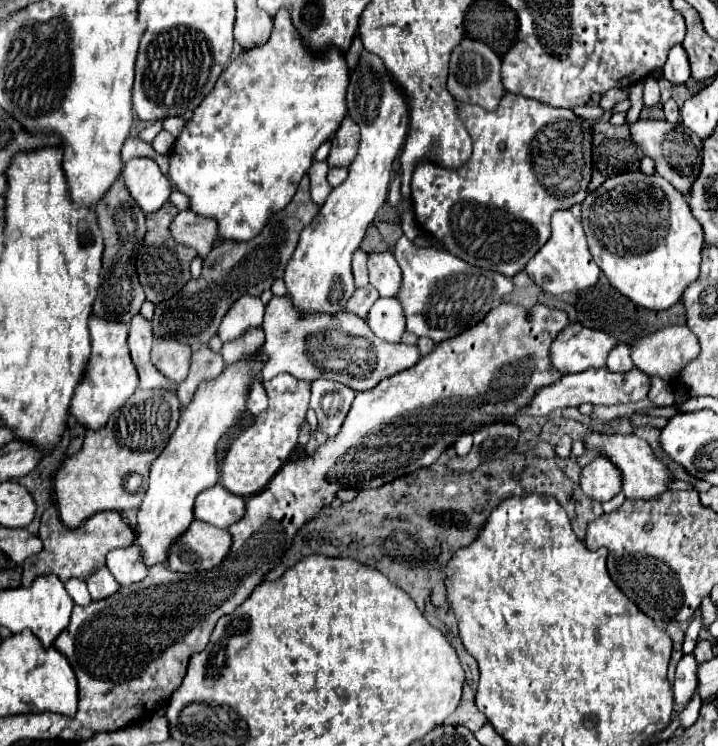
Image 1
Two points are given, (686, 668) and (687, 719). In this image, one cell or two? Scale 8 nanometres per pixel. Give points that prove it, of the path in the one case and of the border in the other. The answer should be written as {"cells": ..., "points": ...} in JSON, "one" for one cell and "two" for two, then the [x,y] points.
{"cells":"two","points":[[678,708],[687,705],[690,702],[692,695],[695,695],[696,693]]}

